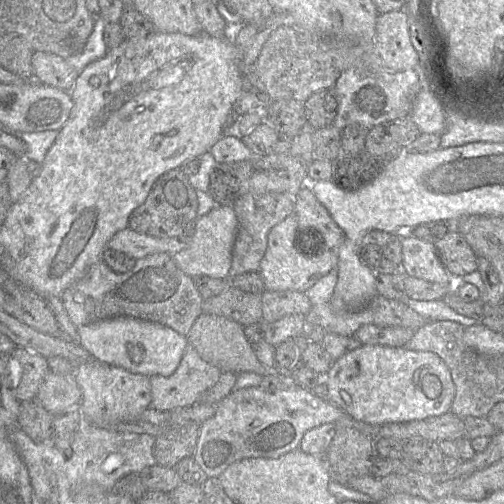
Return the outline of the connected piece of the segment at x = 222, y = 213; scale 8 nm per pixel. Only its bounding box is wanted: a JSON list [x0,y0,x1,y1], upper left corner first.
[173,205,238,280]

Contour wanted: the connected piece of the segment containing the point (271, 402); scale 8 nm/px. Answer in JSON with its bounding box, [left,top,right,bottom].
[194,383,345,478]

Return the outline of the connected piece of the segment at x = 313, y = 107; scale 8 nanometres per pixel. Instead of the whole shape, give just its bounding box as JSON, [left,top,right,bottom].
[304,88,338,129]

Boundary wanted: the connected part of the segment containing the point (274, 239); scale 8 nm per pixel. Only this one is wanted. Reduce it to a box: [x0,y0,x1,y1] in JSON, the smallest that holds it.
[258,213,338,292]

